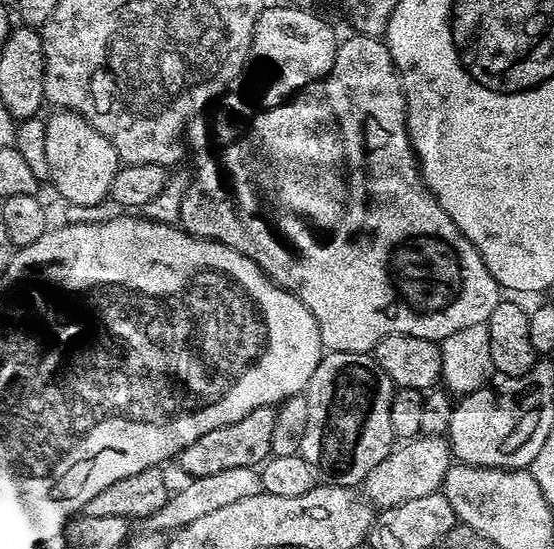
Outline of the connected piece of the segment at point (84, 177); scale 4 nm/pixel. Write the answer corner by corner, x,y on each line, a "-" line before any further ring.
58,108
51,118
45,119
46,139
44,148
48,148
48,168
50,169
49,181
54,182
58,189
58,194
66,202
71,202
74,206
98,206
103,201
107,201
110,193
110,185
114,175
120,169
120,159
116,148
108,140
108,136
100,133
87,118
74,113
69,108

